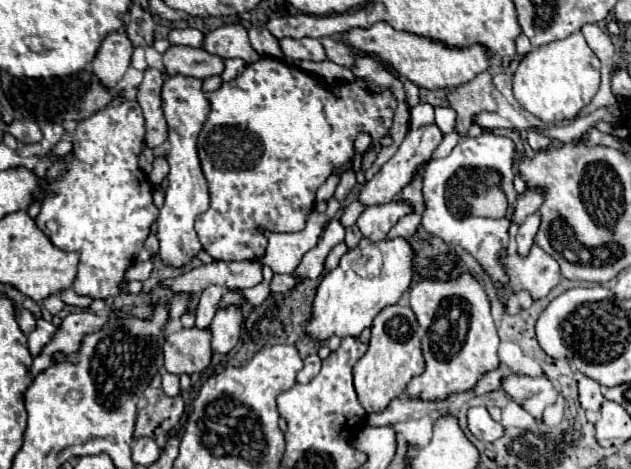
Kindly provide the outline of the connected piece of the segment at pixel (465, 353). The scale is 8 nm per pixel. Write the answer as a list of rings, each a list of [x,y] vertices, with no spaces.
[[[463,274],[461,278],[447,282],[423,280],[415,284],[411,290],[411,308],[425,330],[425,372],[407,384],[405,394],[409,398],[441,402],[453,394],[473,390],[481,376],[499,368],[499,336],[491,316],[489,298],[485,288],[471,274]]]

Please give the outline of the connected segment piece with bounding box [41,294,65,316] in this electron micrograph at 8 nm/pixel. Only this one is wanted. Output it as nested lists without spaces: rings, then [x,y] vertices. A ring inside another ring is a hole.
[[[53,294],[53,296],[45,298],[41,304],[43,304],[43,308],[47,308],[53,316],[55,316],[55,314],[59,314],[59,312],[63,310],[63,306],[65,306],[65,304],[63,304],[63,300],[59,298],[59,294]]]

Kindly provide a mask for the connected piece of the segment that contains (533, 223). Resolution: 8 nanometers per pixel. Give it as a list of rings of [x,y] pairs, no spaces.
[[[535,212],[535,214],[531,214],[531,216],[519,226],[519,232],[517,232],[515,240],[517,240],[517,252],[519,252],[521,256],[525,256],[525,254],[529,252],[529,248],[533,246],[533,238],[535,238],[535,234],[537,234],[537,230],[539,230],[539,224],[541,224],[541,216]]]

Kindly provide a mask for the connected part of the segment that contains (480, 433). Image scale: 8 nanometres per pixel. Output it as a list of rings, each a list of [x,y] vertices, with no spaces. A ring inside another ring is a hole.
[[[471,408],[467,418],[469,418],[469,430],[479,440],[493,442],[493,440],[499,440],[505,434],[505,428],[489,416],[487,408]]]

